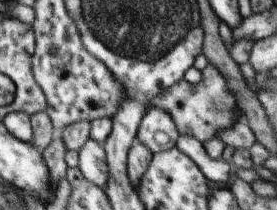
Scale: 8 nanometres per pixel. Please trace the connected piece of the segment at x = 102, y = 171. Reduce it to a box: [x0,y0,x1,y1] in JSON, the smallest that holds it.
[78,138,111,190]

